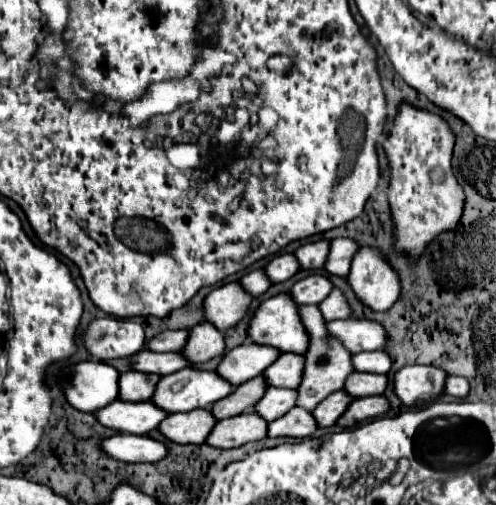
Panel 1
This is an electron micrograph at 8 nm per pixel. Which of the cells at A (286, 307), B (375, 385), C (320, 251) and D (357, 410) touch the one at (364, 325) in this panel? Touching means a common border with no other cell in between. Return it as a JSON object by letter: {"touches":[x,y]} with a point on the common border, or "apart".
{"A":"apart","B":"apart","C":"apart","D":"apart"}

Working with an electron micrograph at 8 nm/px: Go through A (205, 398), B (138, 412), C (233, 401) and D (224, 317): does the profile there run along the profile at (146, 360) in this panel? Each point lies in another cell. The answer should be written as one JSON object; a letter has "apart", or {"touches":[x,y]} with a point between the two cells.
{"A":{"touches":[177,370]},"B":"apart","C":"apart","D":"apart"}

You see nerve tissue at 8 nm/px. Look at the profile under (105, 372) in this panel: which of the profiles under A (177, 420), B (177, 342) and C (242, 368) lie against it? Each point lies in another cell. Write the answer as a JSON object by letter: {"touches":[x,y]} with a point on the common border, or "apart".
{"A":"apart","B":"apart","C":"apart"}

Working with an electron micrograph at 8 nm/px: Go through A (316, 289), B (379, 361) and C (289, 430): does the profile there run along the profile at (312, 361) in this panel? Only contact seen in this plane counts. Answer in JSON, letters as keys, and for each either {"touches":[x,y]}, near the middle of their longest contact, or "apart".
{"A":{"touches":[310,304]},"B":{"touches":[352,363]},"C":{"touches":[304,408]}}

